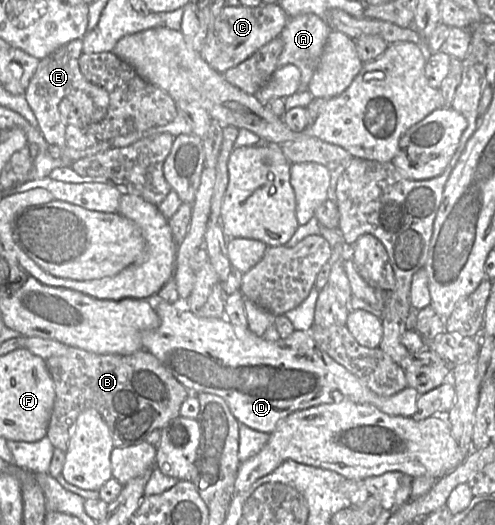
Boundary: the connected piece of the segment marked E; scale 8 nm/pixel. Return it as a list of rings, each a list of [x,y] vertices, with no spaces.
[[[82,39],[71,40],[39,60],[24,97],[33,111],[38,129],[49,145],[66,147],[66,125],[59,113],[59,103],[67,98],[75,107],[78,117],[85,125],[101,121],[106,115],[109,105],[108,92],[85,79],[79,68],[79,58],[83,53]]]

